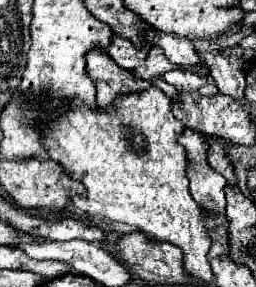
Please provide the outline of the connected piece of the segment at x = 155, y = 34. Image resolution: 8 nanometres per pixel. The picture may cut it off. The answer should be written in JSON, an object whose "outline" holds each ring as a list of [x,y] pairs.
{"outline":[[[146,30],[146,38],[152,42],[152,44],[158,44],[166,58],[174,64],[180,64],[180,66],[194,66],[198,64],[198,54],[194,52],[192,48],[192,42],[188,38],[182,38],[182,36],[176,36],[176,34],[166,34],[166,32],[160,32],[160,30]]]}

